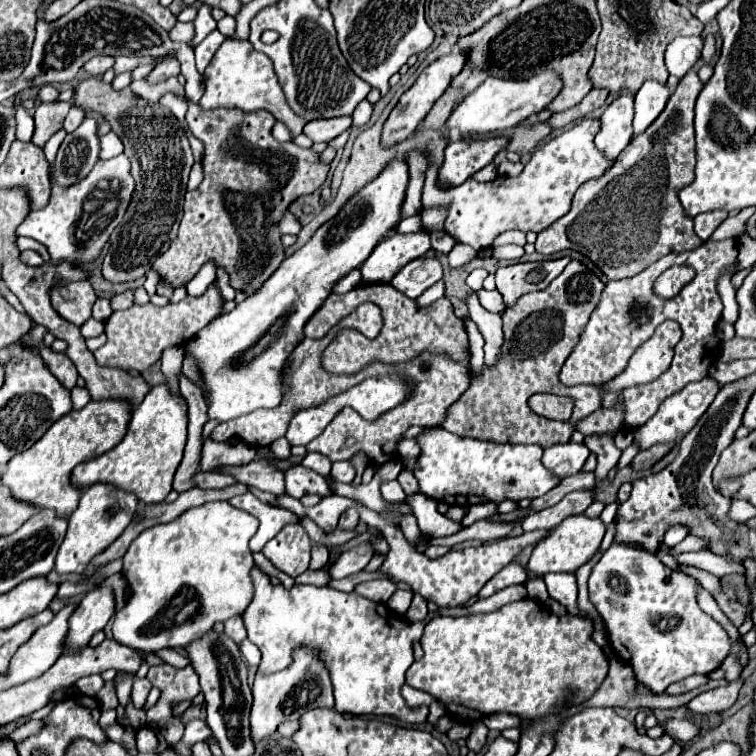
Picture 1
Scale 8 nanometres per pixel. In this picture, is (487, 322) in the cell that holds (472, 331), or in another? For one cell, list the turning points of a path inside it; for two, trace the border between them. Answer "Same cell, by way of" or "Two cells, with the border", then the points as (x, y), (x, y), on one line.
Two cells, with the border (469, 318), (471, 318), (476, 323), (479, 331), (481, 332), (481, 335), (483, 336), (483, 339), (485, 340), (485, 344), (483, 347), (485, 367)

